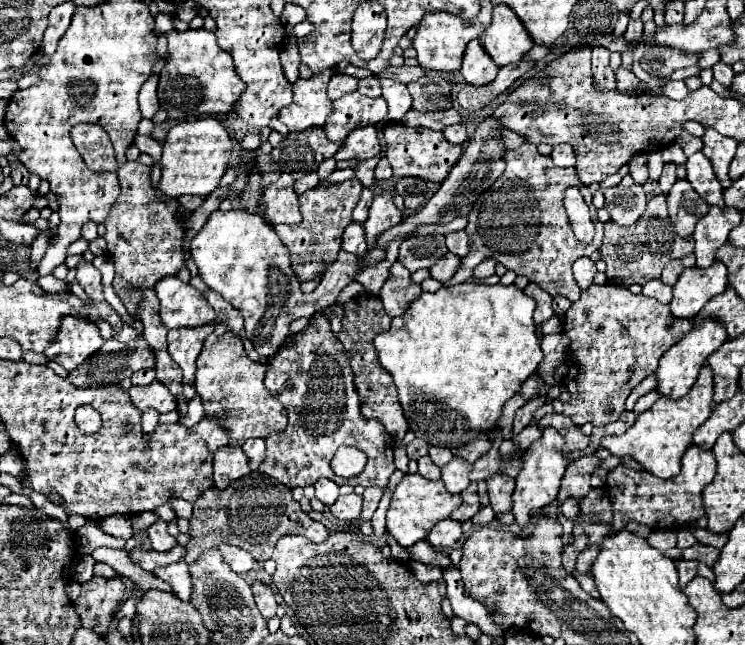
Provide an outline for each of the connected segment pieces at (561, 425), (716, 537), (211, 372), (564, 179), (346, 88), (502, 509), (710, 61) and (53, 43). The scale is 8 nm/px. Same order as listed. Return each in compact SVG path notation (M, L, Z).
M551 413L551 415L545 415L543 419L539 419L539 427L545 429L545 427L553 427L557 431L565 431L565 429L573 429L573 421L567 417L567 415L557 415L557 413Z
M695 529L695 537L699 543L705 543L717 549L721 549L727 543L727 533L713 533L709 529Z
M209 335L203 351L197 357L195 389L201 395L207 417L219 417L223 427L231 431L229 445L243 445L251 437L267 437L271 431L281 431L287 425L285 407L267 391L265 379L267 365L251 361L245 353L243 341L237 335Z
M525 143L519 151L507 153L503 161L505 171L487 191L479 195L467 217L469 223L465 233L469 235L469 255L461 259L457 273L445 285L465 283L473 275L475 265L491 257L517 275L537 283L549 295L563 295L569 301L577 301L581 289L573 279L571 265L575 259L591 255L595 249L599 249L603 239L603 223L597 219L597 209L591 203L589 187L579 189L591 209L591 219L597 233L593 243L585 245L575 237L563 207L563 191L573 185L581 185L575 169L555 167L551 157L537 153L537 147L531 143Z
M335 73L329 81L329 99L339 99L343 97L345 93L351 93L357 89L357 79L355 77L349 77L345 73Z
M495 473L493 477L487 479L487 493L489 493L489 501L491 507L497 515L511 511L511 493L515 489L515 479L507 477L505 473Z
M707 49L707 51L701 53L697 65L699 65L699 69L707 69L707 67L713 67L717 61L719 61L719 51L715 51L715 49Z
M61 3L57 7L51 9L49 13L49 25L47 25L47 31L45 31L45 37L41 41L41 51L51 57L57 49L57 41L65 35L69 23L71 23L71 17L73 17L73 11L75 11L75 3Z

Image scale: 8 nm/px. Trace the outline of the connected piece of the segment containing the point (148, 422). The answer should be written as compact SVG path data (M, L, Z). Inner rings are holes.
M149 409L149 411L145 411L143 413L143 419L141 419L141 427L143 427L143 439L147 441L147 439L151 439L151 435L153 435L153 431L155 431L155 427L159 425L159 413L157 411L153 411L153 409Z

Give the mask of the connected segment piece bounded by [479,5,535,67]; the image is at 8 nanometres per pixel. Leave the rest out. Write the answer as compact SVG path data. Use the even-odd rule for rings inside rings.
M495 5L493 23L489 31L479 37L479 41L499 67L521 61L535 45L515 11L503 5Z

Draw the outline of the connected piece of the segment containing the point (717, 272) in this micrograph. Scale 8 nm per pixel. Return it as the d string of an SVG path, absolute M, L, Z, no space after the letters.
M713 263L711 267L689 267L683 271L673 285L673 301L669 303L675 317L693 319L701 307L713 297L725 291L727 271L723 263Z

